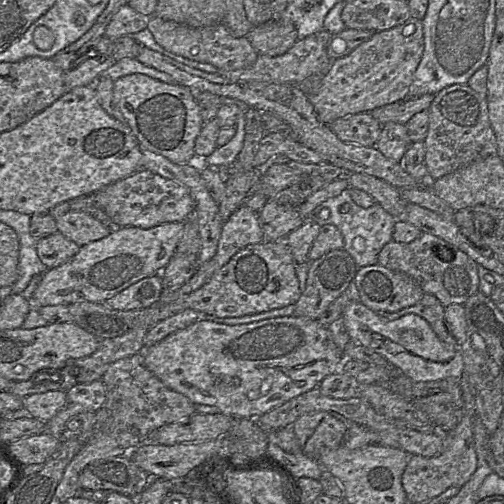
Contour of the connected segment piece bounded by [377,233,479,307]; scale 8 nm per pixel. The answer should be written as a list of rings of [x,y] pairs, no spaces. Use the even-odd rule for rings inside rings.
[[[421,233],[410,243],[391,240],[381,249],[377,264],[410,276],[424,293],[435,296],[444,307],[450,304],[463,305],[469,297],[479,291],[477,264],[457,247],[429,233]],[[441,249],[452,250],[453,258],[450,261],[443,261]]]

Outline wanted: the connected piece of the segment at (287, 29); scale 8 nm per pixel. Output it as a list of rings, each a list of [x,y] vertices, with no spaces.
[[[283,19],[253,26],[247,37],[258,55],[270,57],[286,53],[299,40],[294,24]]]

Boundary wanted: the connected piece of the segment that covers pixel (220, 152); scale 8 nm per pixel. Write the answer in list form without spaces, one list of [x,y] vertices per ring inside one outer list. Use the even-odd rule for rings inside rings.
[[[221,96],[219,97],[221,104],[234,104],[240,108],[238,119],[235,125],[236,132],[228,143],[217,147],[212,154],[204,158],[204,161],[205,165],[209,165],[217,169],[227,169],[235,163],[243,147],[245,136],[245,113],[248,109],[248,106],[237,99]]]

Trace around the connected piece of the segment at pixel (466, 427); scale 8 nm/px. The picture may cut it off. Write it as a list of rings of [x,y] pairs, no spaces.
[[[461,414],[457,425],[444,434],[444,449],[434,457],[411,455],[402,475],[407,502],[424,503],[450,487],[462,487],[475,472],[477,455],[473,435],[474,414]]]

